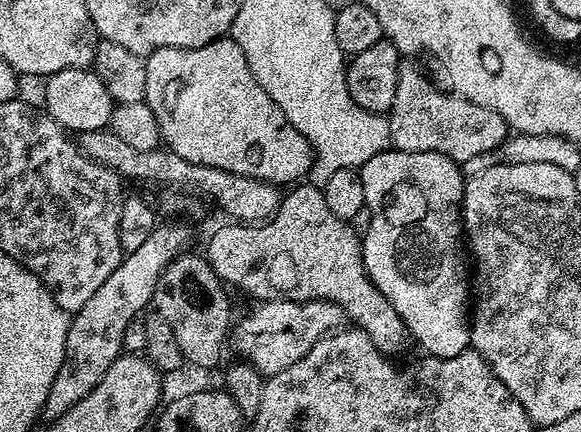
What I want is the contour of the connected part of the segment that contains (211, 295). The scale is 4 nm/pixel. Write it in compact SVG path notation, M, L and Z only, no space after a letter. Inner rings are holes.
M184 253L178 255L163 271L155 290L153 307L157 314L173 329L173 337L177 337L177 345L181 349L184 360L195 367L211 367L219 359L223 351L223 342L228 342L229 328L232 326L231 303L227 300L228 288L222 279L215 276L210 262L199 255Z

